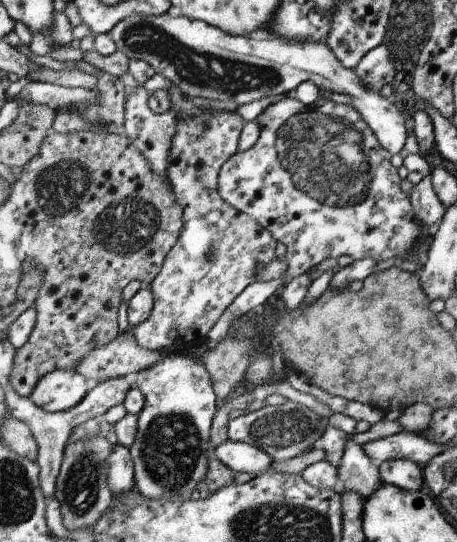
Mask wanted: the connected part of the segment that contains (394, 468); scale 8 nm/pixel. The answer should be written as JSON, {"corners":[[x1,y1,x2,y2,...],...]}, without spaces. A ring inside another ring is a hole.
{"corners":[[411,459,384,461,380,465,382,483,400,486,401,489,419,491,425,488,422,467]]}

